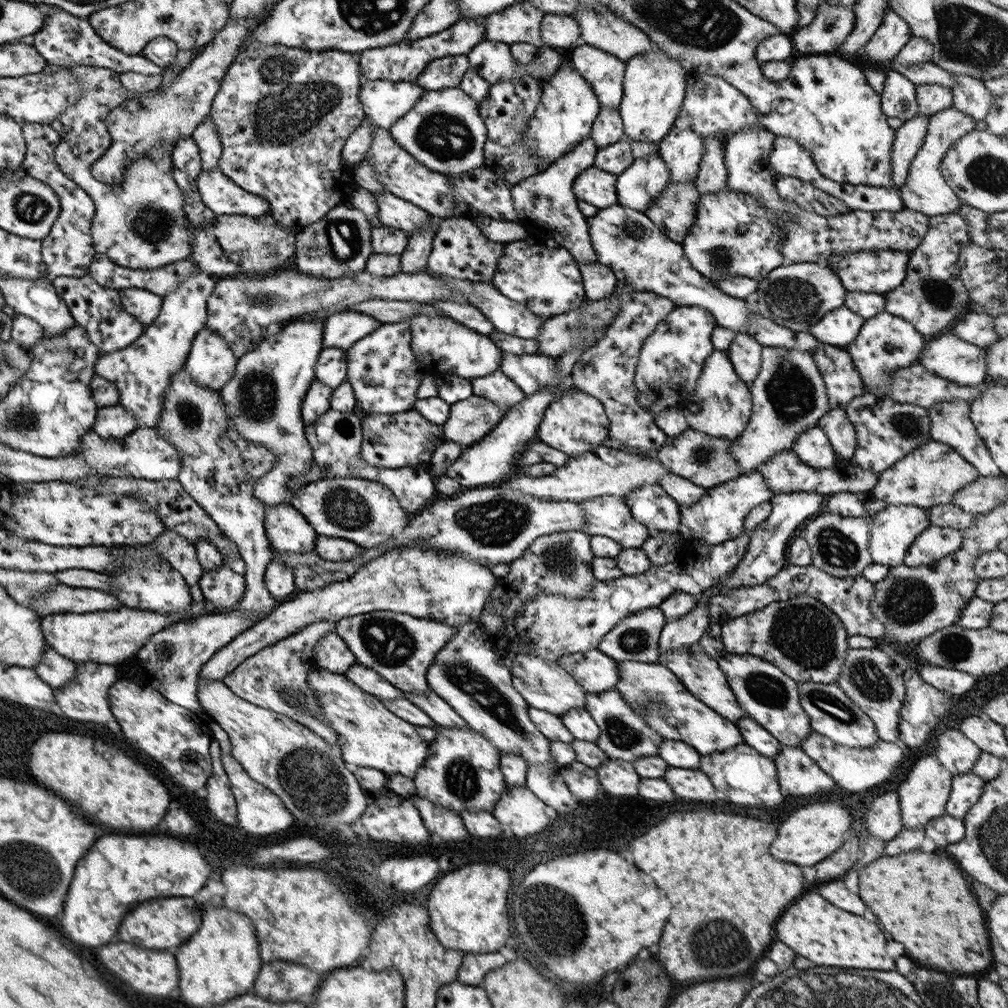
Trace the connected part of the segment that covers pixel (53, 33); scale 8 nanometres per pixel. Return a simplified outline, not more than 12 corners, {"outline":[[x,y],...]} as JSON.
{"outline":[[38,4],[32,47],[49,65],[159,74],[103,42],[86,18]]}

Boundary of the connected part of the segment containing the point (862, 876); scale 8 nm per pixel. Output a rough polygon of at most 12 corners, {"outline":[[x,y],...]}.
{"outline":[[908,850],[859,870],[859,898],[911,958],[992,967],[951,860]]}

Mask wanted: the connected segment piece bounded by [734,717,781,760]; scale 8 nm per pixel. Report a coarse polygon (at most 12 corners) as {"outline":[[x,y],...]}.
{"outline":[[751,718],[734,724],[742,742],[771,760],[780,742]]}

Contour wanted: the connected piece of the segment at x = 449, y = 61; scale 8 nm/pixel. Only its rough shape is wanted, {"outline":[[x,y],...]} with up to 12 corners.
{"outline":[[466,55],[427,61],[416,83],[453,88],[468,69]]}

